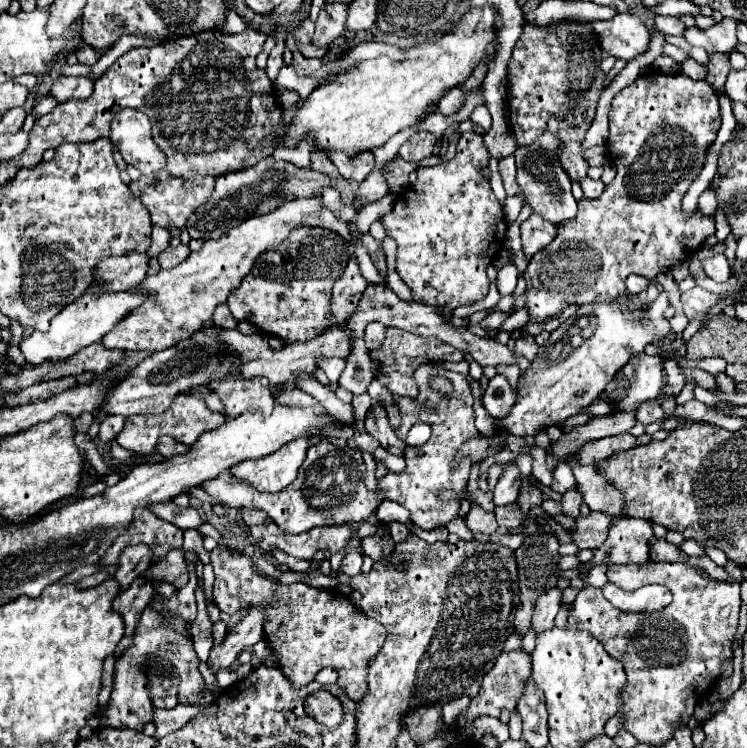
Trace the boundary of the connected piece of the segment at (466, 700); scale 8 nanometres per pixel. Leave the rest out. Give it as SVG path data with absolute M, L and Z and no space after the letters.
M462 696L457 700L452 700L447 704L442 705L443 721L448 726L455 724L457 718L464 708L467 708L470 704L471 699L467 696Z

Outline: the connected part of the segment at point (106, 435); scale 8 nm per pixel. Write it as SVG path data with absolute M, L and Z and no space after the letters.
M105 416L101 420L101 428L99 428L99 440L101 442L111 442L115 438L115 434L119 434L119 430L123 428L125 418L119 416Z

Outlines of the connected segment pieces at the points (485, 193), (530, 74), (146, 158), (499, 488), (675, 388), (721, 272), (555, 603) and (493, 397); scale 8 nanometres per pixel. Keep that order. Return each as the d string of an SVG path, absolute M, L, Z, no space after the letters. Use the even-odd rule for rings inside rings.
M463 132L457 142L457 156L437 166L417 168L417 182L397 196L393 210L381 218L385 230L397 242L397 274L411 288L413 300L457 308L483 300L489 292L489 278L485 268L493 262L505 240L505 216L491 186L479 174L481 166L489 164L489 152L483 144L483 136L475 132Z
M569 22L557 26L525 24L523 34L509 60L509 122L517 144L525 146L543 130L563 138L563 168L571 180L587 176L587 162L583 160L581 140L595 118L595 108L603 90L605 74L601 72L601 50L587 24ZM557 28L557 32L553 32Z
M143 112L127 120L113 120L109 140L119 148L121 158L141 174L159 172L167 164L167 156L153 142L151 122Z
M515 464L503 468L503 474L495 486L495 504L513 504L521 492L521 472Z
M673 360L665 361L663 366L667 375L667 382L662 389L662 393L666 396L677 397L686 383L685 376Z
M723 254L705 260L703 266L705 266L707 276L711 276L713 280L727 280L729 274L731 274L731 272L729 272L729 264L727 264L727 258L725 258Z
M551 588L547 594L539 596L539 602L535 606L533 620L531 620L531 628L535 630L535 634L541 634L541 632L553 628L553 620L557 616L559 608L561 608L561 590L559 588Z
M497 374L495 378L491 378L489 388L485 390L485 400L485 410L491 418L499 418L499 414L505 414L515 404L515 394L505 376Z

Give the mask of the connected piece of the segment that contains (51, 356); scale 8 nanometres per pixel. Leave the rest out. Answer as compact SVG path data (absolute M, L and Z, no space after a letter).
M93 284L83 296L79 296L75 302L67 304L51 320L49 332L35 330L29 338L21 340L19 348L21 348L27 364L33 364L33 366L39 366L43 362L57 362L57 360L69 358L71 354L79 352L81 348L93 344L93 342L99 342L119 320L123 320L123 316L129 314L129 310L139 306L143 302L143 298L145 298L145 294L129 294L129 292L107 294L107 292L99 292L99 288Z

